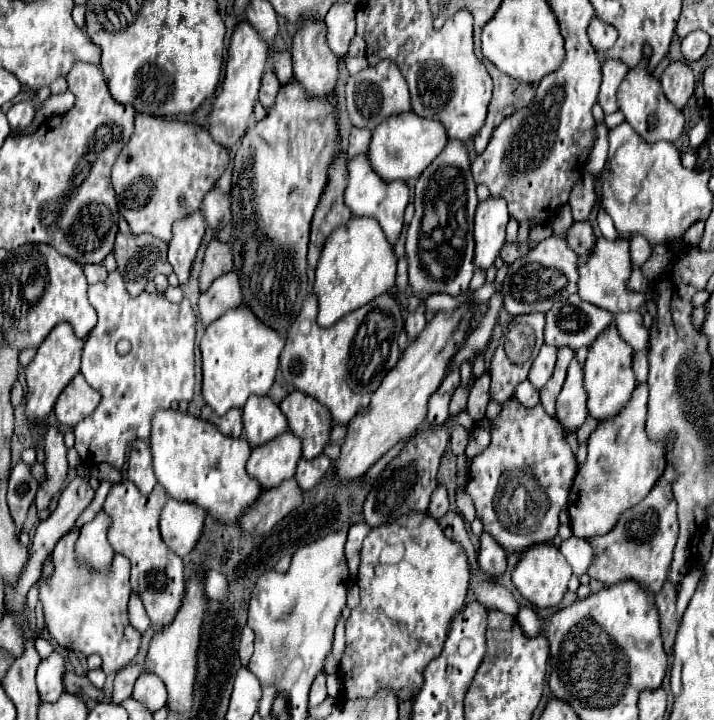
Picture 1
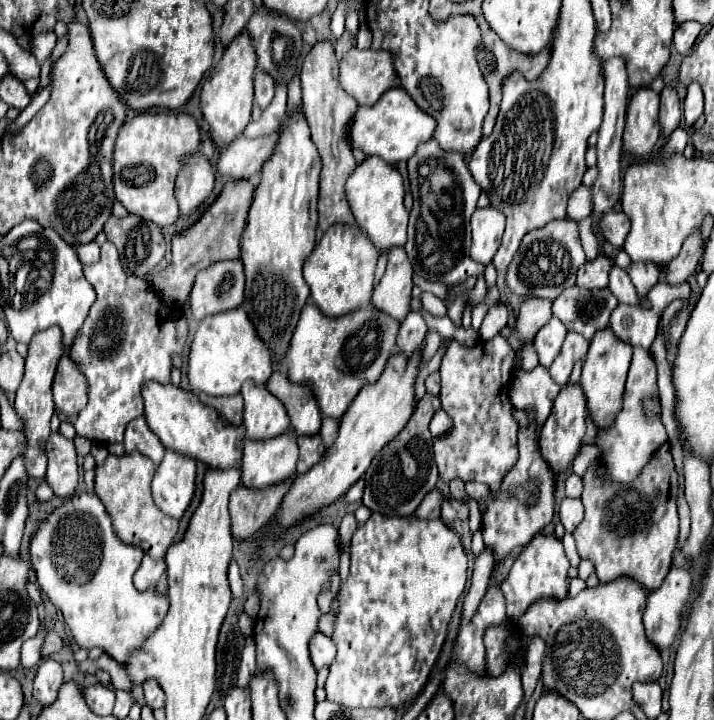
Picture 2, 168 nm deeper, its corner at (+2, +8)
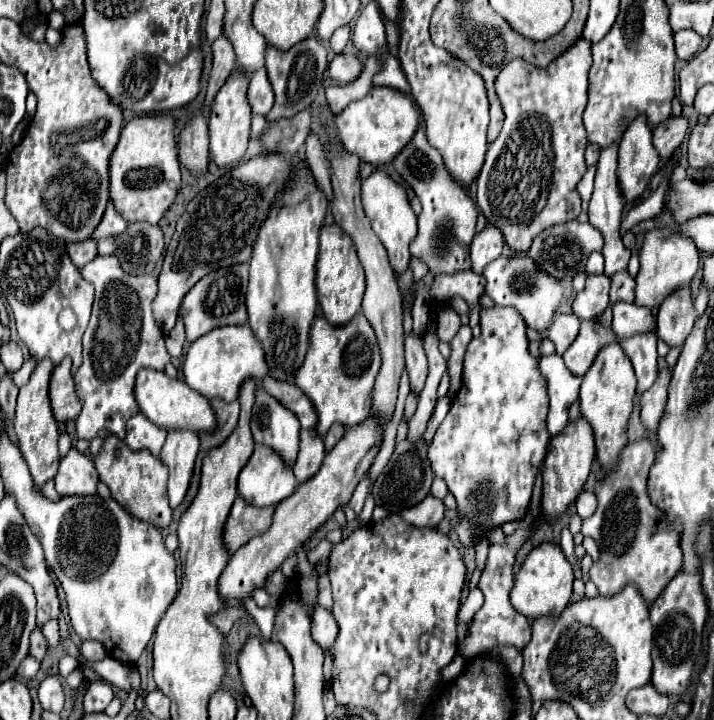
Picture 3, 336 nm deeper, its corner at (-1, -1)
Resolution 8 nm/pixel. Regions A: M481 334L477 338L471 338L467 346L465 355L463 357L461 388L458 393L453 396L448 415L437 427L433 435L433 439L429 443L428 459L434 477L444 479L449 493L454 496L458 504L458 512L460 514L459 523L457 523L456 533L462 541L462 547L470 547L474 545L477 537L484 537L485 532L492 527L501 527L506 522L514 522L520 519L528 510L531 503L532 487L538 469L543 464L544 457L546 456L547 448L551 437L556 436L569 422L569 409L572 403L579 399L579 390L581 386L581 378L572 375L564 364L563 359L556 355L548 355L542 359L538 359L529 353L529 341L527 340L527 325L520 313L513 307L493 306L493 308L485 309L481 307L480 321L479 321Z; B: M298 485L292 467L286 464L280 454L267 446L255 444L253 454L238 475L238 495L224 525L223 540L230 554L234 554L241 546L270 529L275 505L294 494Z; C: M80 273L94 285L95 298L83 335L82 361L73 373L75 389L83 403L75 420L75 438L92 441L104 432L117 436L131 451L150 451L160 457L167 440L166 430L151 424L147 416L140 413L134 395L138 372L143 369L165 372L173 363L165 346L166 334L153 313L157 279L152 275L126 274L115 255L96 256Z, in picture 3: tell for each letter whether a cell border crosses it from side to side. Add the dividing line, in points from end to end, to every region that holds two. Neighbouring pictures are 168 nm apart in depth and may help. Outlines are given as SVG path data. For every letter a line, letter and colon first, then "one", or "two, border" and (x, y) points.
A: two, border (539, 359), (538, 370), (545, 384), (547, 399), (545, 430), (550, 437)
B: two, border (238, 495), (255, 506), (274, 506)
C: two, border (139, 413), (126, 423), (123, 440)

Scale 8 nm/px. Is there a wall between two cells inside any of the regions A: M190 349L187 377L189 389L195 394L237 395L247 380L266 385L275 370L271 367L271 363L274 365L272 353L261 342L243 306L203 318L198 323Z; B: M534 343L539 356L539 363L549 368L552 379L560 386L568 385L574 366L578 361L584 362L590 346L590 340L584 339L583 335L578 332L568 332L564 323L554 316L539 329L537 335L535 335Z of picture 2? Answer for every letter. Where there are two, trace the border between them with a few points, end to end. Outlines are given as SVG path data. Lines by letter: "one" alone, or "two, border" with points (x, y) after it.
A: one
B: two, border (568, 332), (564, 337), (559, 352), (549, 367)

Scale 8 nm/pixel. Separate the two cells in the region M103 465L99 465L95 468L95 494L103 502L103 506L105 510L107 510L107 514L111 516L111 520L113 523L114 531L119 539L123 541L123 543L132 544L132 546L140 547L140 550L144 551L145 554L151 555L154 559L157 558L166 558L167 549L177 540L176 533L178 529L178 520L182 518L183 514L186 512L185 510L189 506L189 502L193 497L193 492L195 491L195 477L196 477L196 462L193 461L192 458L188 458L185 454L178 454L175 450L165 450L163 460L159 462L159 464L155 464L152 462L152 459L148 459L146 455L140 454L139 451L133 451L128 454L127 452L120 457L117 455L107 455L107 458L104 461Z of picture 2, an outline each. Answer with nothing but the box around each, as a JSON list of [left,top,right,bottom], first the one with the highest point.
[[152,450,196,519],[95,451,178,559]]

